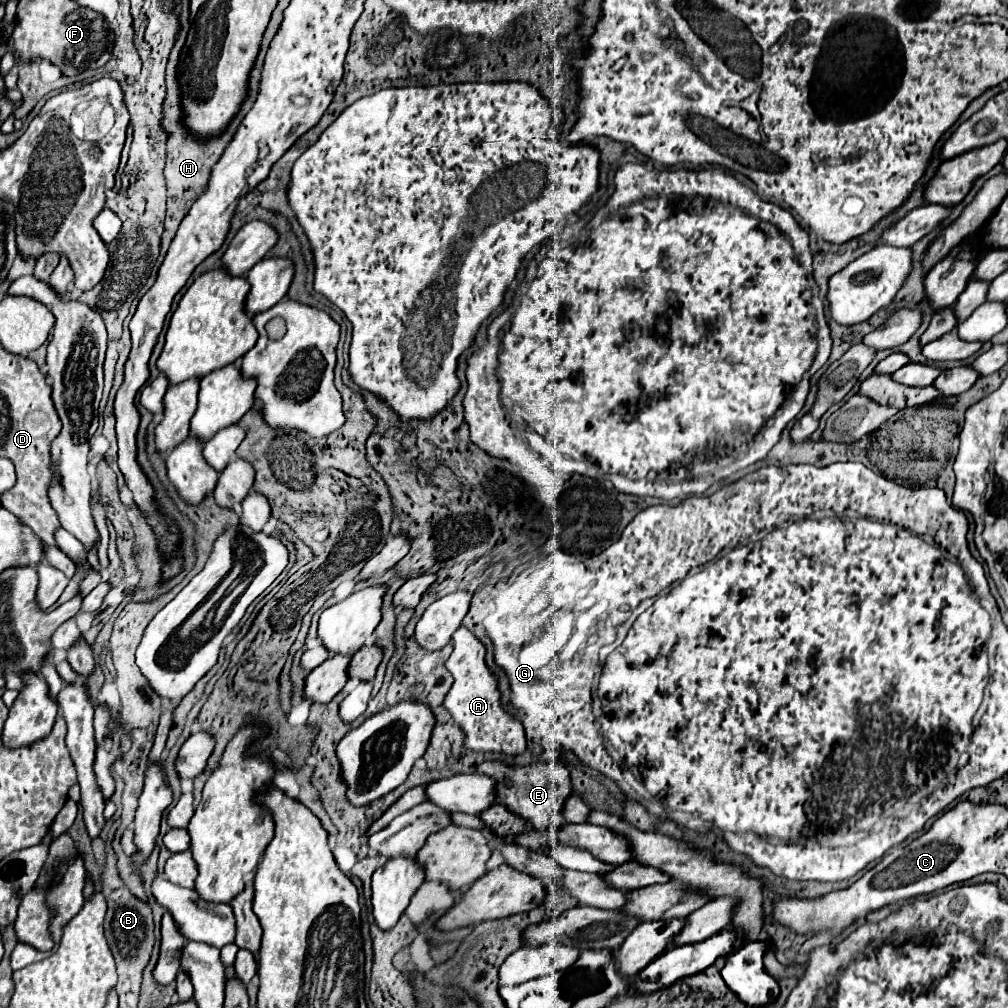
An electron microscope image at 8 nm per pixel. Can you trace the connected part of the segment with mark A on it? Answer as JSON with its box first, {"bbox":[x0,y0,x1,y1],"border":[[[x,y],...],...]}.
{"bbox":[444,627,526,755],"border":[[[458,627],[454,631],[452,643],[454,643],[454,651],[446,661],[446,669],[454,677],[454,683],[444,697],[444,707],[464,733],[464,749],[478,753],[492,751],[504,755],[524,753],[526,749],[524,729],[516,719],[512,719],[500,707],[500,693],[496,689],[496,679],[492,677],[492,673],[484,663],[484,655],[486,655],[484,645],[466,627]]]}

